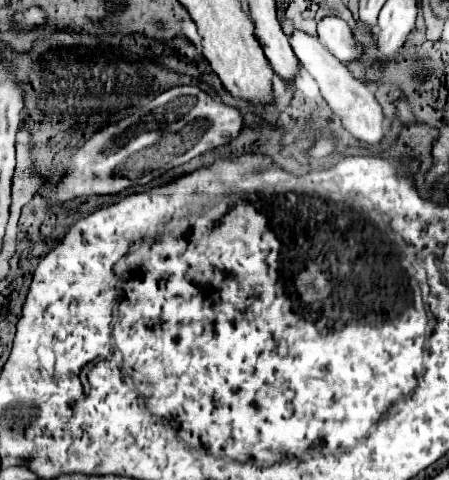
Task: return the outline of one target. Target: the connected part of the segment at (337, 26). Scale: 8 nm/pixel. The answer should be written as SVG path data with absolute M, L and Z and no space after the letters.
M334 16L322 18L318 22L318 38L330 50L330 54L336 56L340 62L350 62L352 58L360 56L350 26L340 18Z

